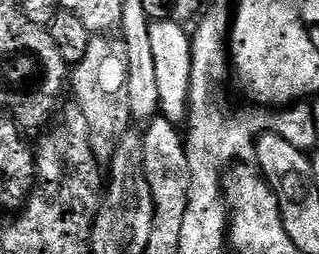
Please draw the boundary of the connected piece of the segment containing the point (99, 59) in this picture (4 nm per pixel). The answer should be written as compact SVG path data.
M110 34L91 35L84 50L84 58L80 63L73 65L68 84L72 92L74 88L74 96L78 99L77 111L88 126L90 145L99 162L109 162L114 157L119 140L131 131L132 117L126 89L127 78L126 45L121 39Z

